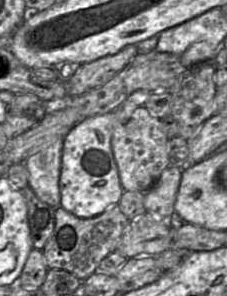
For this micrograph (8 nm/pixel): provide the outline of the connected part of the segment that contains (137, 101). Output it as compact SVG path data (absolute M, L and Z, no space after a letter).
M137 90L133 92L116 110L84 119L76 124L63 138L61 171L59 179L60 207L79 218L93 218L108 208L117 205L124 192L118 174L117 165L111 148L112 133L120 121L128 117L137 107L144 106L151 92Z

